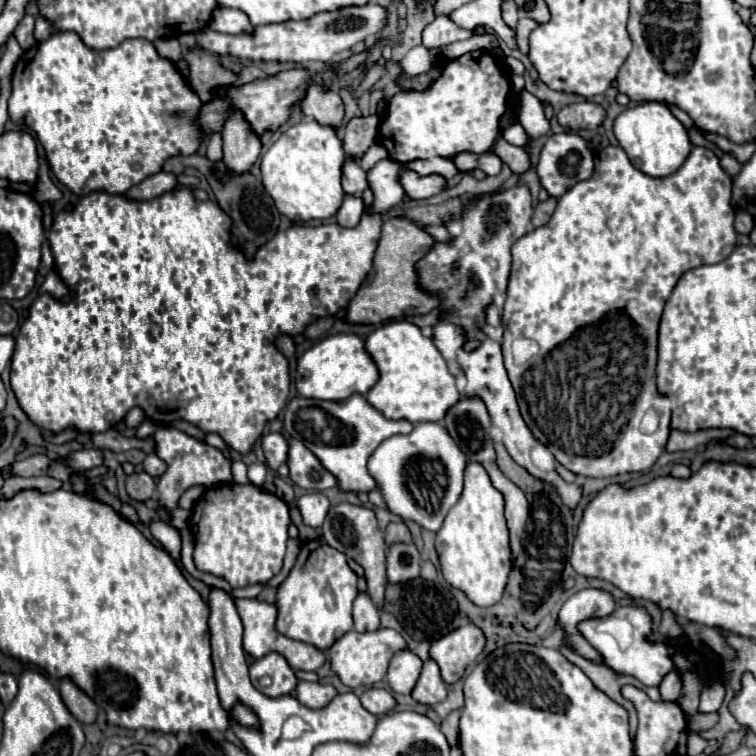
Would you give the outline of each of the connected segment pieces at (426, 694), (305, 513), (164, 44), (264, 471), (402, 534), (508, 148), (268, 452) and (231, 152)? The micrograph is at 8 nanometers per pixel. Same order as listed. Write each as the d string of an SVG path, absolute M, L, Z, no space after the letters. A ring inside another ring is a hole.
M426 661L418 683L412 689L412 699L422 705L434 705L446 699L446 683L440 677L440 669L434 661Z
M322 493L302 495L300 499L296 499L296 503L300 507L304 523L310 525L310 527L320 527L324 523L324 517L326 517L328 509L330 509L330 501Z
M170 37L170 39L156 39L156 41L152 41L152 45L156 47L156 51L162 55L162 57L166 57L166 59L170 59L172 63L176 63L178 61L178 39L176 37Z
M250 463L248 465L248 479L252 485L256 487L262 487L268 479L268 467L266 463Z
M388 523L388 527L384 529L384 539L388 545L392 543L398 543L398 541L404 541L404 543L410 543L412 537L410 537L410 531L404 523Z
M498 139L494 145L494 153L514 171L514 173L524 173L530 167L528 153L522 147L514 147L506 143L504 139Z
M270 433L262 437L262 449L268 467L272 467L273 470L277 470L288 459L288 441L282 433Z
M232 109L222 129L224 141L224 163L234 173L244 173L252 167L262 151L260 137L254 133L252 125L244 119L238 109Z

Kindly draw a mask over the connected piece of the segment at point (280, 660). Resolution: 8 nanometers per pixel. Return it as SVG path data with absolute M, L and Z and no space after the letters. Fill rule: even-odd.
M268 653L262 659L256 659L249 666L249 675L252 685L260 693L264 693L266 697L272 697L272 699L292 693L296 689L296 685L298 685L294 669L288 665L286 657L282 657L280 653ZM264 675L272 677L272 685L270 687L262 687L258 683L258 679L264 677Z

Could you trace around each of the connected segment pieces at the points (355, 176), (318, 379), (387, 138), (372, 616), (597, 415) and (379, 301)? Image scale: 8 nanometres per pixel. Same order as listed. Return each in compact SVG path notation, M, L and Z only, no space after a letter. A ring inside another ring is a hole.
M350 157L344 163L342 187L344 187L346 195L354 195L354 197L362 197L362 193L368 189L366 171L354 159L350 159Z
M336 333L324 337L298 359L296 373L296 389L302 397L328 401L342 401L354 393L366 395L380 379L378 367L364 347L364 339L356 333Z
M486 51L466 53L460 59L444 63L440 79L426 91L398 93L388 103L388 115L380 125L378 143L386 147L394 161L456 157L462 151L490 151L500 127L498 121L506 111L510 93L508 77L496 67Z
M358 593L354 599L354 629L356 631L376 631L380 625L380 609L372 603L368 593Z
M694 146L686 163L674 175L660 179L638 171L622 147L604 147L594 159L594 177L576 183L564 193L550 221L520 237L512 247L512 273L502 313L502 353L522 417L534 437L538 437L556 461L572 473L584 477L612 477L630 471L648 471L664 451L670 433L670 403L656 389L655 370L662 309L682 273L706 263L720 263L732 253L736 247L736 231L734 209L730 205L732 179L724 173L718 157L712 155L710 149ZM516 337L538 341L540 353L548 355L538 361L530 359L524 365L510 365L510 343ZM580 401L588 403L584 411L580 411Z
M408 217L386 219L374 255L374 269L368 273L366 285L362 285L356 297L350 301L346 319L352 323L384 323L390 319L426 315L440 307L440 297L424 293L416 277L416 261L420 261L420 257L424 257L434 243L434 237Z

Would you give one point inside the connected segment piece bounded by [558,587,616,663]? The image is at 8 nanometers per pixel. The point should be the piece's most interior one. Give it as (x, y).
(590, 602)

